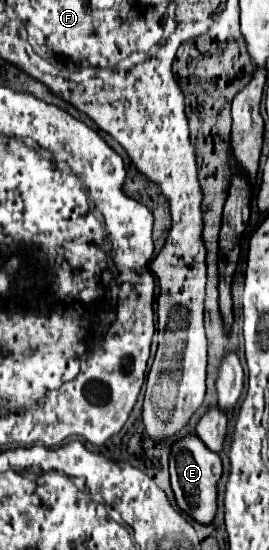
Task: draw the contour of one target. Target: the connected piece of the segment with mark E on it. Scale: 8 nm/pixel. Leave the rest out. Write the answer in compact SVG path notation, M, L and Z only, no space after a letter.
M189 432L171 444L169 472L171 472L171 488L175 492L177 506L183 512L187 512L193 520L201 524L209 524L217 510L217 480L221 478L219 454L205 448L205 442L201 442L201 438L195 432Z

